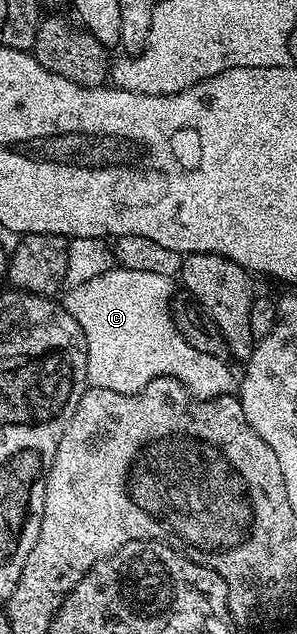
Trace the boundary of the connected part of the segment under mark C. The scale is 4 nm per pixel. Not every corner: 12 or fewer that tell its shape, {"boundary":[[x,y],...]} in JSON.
{"boundary":[[66,298],[87,380],[137,394],[178,380],[195,398],[237,386],[179,333],[167,298]]}

